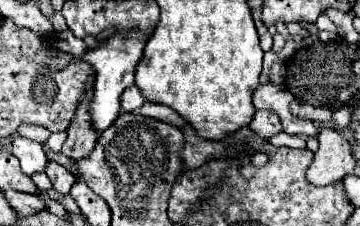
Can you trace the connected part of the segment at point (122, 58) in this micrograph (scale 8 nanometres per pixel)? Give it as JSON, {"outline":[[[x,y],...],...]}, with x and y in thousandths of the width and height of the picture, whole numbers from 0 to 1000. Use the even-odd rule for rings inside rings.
{"outline":[[[311,155],[289,199],[278,199],[272,217],[244,226],[228,252],[211,252],[172,226],[150,226],[150,243],[133,252],[133,296],[144,296],[144,314],[150,305],[178,305],[203,270],[217,265],[261,288],[267,385],[261,385],[261,447],[256,447],[250,500],[261,518],[261,553],[267,553],[272,588],[300,571],[317,544],[317,527],[333,509],[333,420],[339,420],[344,394],[372,376],[372,314],[378,314],[378,288],[389,270],[389,252],[394,252],[406,181],[411,181],[411,155],[356,155],[356,173],[333,173],[333,155]]]}

